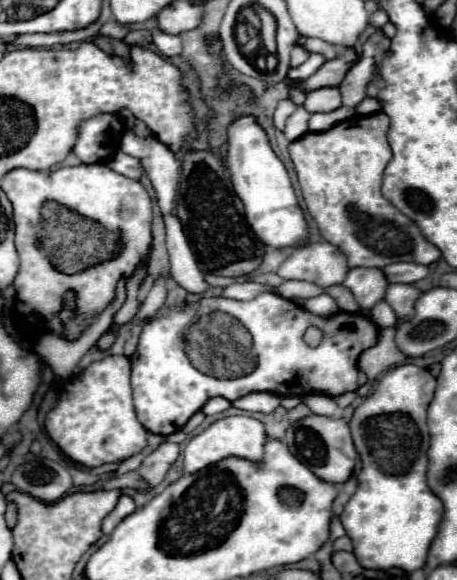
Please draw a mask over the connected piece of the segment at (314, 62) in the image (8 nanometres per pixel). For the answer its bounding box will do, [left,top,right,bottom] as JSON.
[289,52,327,80]

